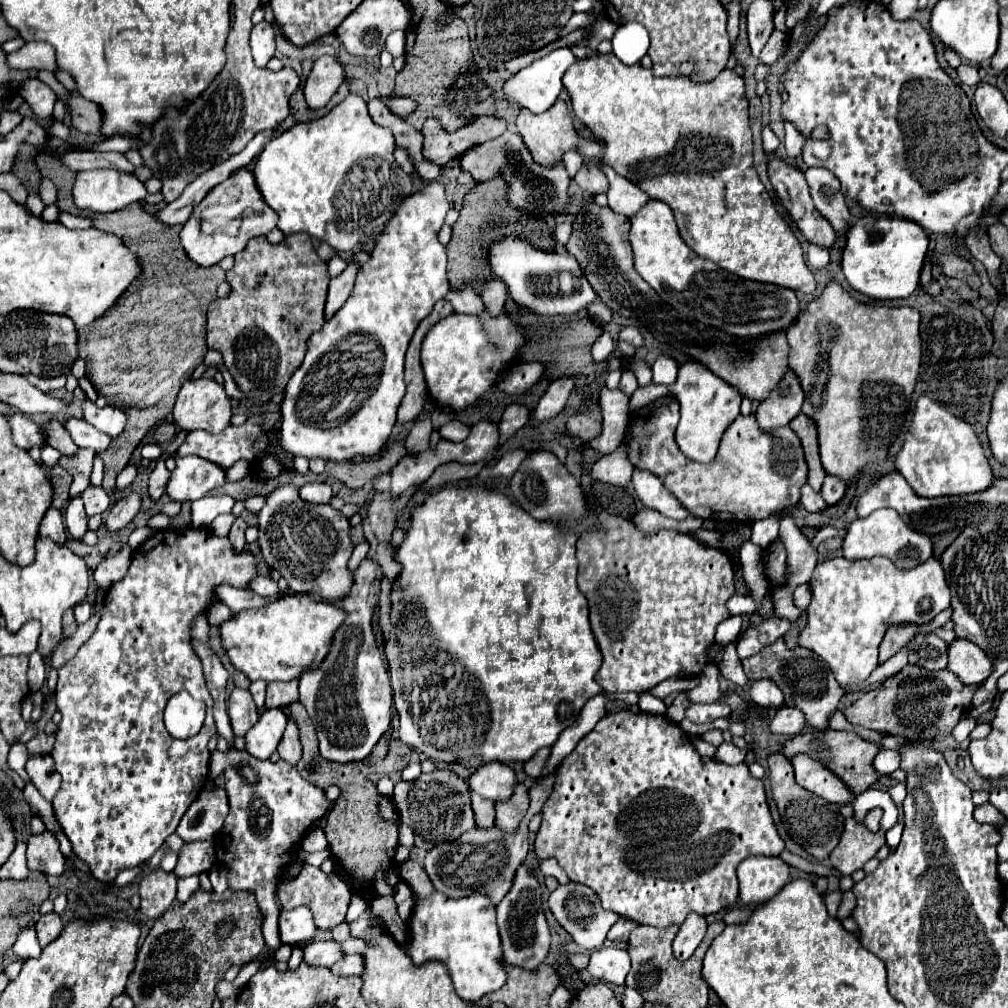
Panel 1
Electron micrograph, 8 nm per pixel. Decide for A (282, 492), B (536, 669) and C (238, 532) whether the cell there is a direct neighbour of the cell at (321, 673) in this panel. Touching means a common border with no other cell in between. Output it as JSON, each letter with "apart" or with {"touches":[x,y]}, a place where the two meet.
{"A":{"touches":[350,590]},"B":{"touches":[389,678]},"C":"apart"}

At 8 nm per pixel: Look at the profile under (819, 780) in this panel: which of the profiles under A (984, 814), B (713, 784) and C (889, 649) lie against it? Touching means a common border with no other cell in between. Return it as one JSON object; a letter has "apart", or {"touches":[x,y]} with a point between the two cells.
{"A":"apart","B":"apart","C":"apart"}

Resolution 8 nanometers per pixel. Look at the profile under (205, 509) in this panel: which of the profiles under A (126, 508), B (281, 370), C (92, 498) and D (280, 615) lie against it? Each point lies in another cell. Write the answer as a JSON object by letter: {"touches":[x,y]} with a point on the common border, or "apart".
{"A":"apart","B":"apart","C":"apart","D":"apart"}

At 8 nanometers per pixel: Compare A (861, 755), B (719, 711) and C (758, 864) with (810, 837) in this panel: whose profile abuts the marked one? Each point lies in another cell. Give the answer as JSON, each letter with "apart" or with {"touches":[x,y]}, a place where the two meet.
{"A":{"touches":[784,754]},"B":"apart","C":"apart"}

